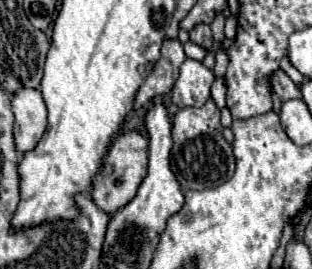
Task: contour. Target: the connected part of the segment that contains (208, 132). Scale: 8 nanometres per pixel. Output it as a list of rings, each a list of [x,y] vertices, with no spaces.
[[[208,99],[202,107],[184,107],[174,115],[174,151],[170,163],[182,183],[182,189],[212,189],[232,177],[232,147],[222,137],[220,111],[212,99]]]

